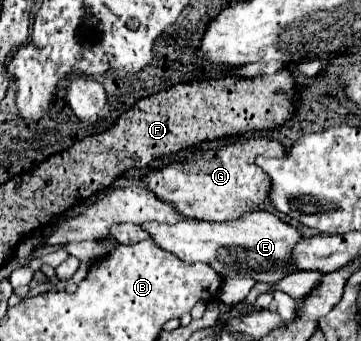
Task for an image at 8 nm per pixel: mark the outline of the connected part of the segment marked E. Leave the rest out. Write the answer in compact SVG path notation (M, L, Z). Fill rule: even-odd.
M252 211L240 219L224 223L184 219L176 225L152 221L142 223L142 227L162 249L172 251L186 263L208 263L222 279L252 279L270 285L290 273L288 255L292 255L292 243L304 237L298 227L292 227L268 211Z

